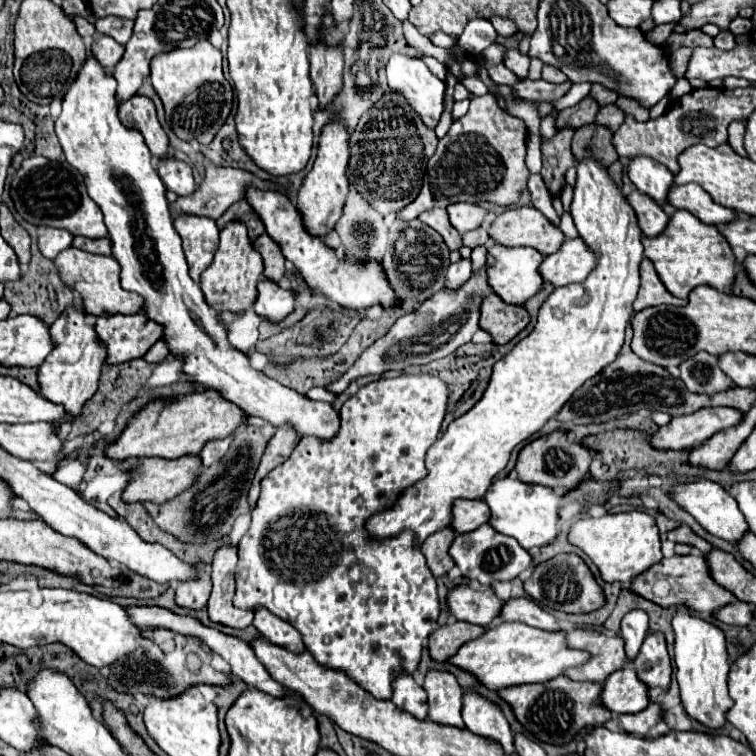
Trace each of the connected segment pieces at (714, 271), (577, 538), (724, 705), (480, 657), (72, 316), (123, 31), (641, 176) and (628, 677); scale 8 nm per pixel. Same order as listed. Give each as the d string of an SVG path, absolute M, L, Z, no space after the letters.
M676 210L666 230L656 238L644 236L642 244L644 244L644 256L652 260L660 280L676 298L688 298L688 294L700 284L726 292L728 288L732 288L736 280L738 262L722 232L716 226L702 224L694 214L686 210Z
M640 510L578 520L570 528L568 540L572 544L576 544L578 548L582 548L592 558L592 562L600 570L602 580L606 580L606 582L630 584L636 576L640 576L650 566L654 566L656 562L662 560L658 526L650 514L640 512Z
M676 608L672 618L672 628L676 634L674 662L678 668L676 678L680 686L682 706L698 722L710 728L720 728L726 722L726 710L732 706L732 698L728 696L728 686L726 686L730 672L726 636L718 626L702 620L698 614L686 608Z
M502 622L496 628L486 630L480 638L460 646L458 654L450 658L452 664L472 672L490 690L500 690L516 684L548 682L560 676L564 670L580 666L590 660L590 652L570 648L566 642L566 632L548 632L522 622Z
M72 304L68 306L52 324L50 334L54 336L56 350L48 354L48 358L40 364L38 380L42 386L44 398L50 398L50 402L58 402L70 410L70 414L80 414L82 404L96 392L100 368L106 362L106 344L98 338L94 324L88 324L88 314L84 310L84 304Z
M106 16L106 18L96 20L96 30L112 36L120 44L126 44L130 40L132 28L134 28L134 20L126 20L118 16Z
M636 156L628 166L628 176L638 190L654 198L660 206L668 204L668 192L674 184L674 174L666 166L648 156Z
M632 666L622 668L610 674L610 678L606 680L602 690L602 702L606 702L606 708L614 714L642 712L650 704L648 686L640 682Z

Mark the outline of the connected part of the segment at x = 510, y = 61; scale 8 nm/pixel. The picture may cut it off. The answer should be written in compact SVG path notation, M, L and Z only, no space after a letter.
M498 36L498 42L506 44L506 48L508 48L508 52L506 52L506 56L504 56L504 66L506 66L508 70L512 70L518 78L524 80L524 78L528 76L530 58L518 52L518 44L514 44L512 38L502 38L502 36Z

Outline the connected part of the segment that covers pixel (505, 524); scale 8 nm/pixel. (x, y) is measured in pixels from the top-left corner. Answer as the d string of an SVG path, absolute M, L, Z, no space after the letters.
M502 478L488 488L484 500L492 510L490 524L494 526L494 530L514 536L522 548L530 550L534 546L548 546L556 540L562 498L548 486L534 486L512 478Z

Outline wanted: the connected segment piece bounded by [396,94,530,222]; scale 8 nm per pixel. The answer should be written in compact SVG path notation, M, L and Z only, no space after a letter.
M492 94L472 98L470 110L454 120L448 134L438 142L438 148L428 162L420 194L414 202L404 206L396 218L410 222L424 210L436 206L446 208L456 202L494 202L498 206L516 204L528 188L530 176L526 166L526 138L526 122L502 110Z

